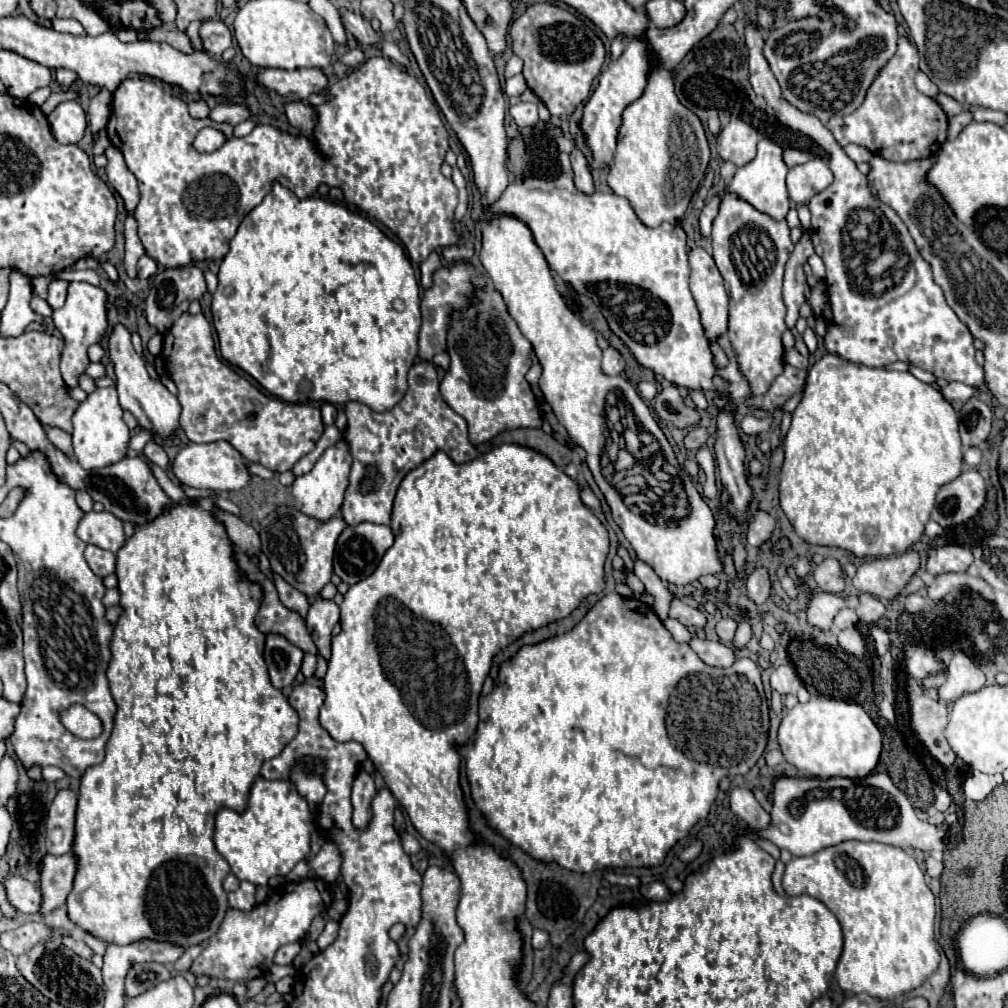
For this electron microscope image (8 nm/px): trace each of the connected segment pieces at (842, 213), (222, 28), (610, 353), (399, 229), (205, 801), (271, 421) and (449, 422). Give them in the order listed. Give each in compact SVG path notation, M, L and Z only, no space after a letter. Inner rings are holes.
M747 23L745 27L745 41L749 47L751 85L755 93L765 97L767 107L773 109L783 125L811 137L829 153L835 179L807 203L811 211L813 245L827 269L827 297L833 309L825 347L831 353L865 367L883 367L893 361L905 361L939 379L959 381L979 389L985 383L985 373L975 361L973 335L947 305L941 287L933 281L929 263L917 253L917 247L897 213L873 197L865 175L859 173L857 165L833 141L833 135L817 117L801 113L787 101L781 101L777 79L761 53L763 35L753 23ZM861 209L871 211L871 225L863 225L857 213Z
M203 21L199 27L199 37L203 43L203 49L211 55L221 55L225 49L233 45L231 31L223 21Z
M613 347L603 351L603 365L601 365L605 375L621 375L625 369L625 361L621 357L621 353Z
M377 55L331 85L327 93L331 99L313 107L317 117L313 137L291 135L273 125L257 125L249 135L233 137L233 125L215 123L209 117L191 117L187 103L181 97L171 95L153 79L121 81L113 93L107 135L123 153L127 169L139 181L141 201L135 209L135 221L145 253L163 267L185 267L197 261L223 259L241 219L263 201L275 181L291 189L297 197L309 197L322 183L341 188L347 205L389 227L401 239L409 259L415 263L423 263L435 249L457 245L457 187L441 173L445 153L449 151L449 135L425 87L407 69L395 65L389 57ZM203 127L223 131L229 141L213 153L197 153L191 143Z
M197 499L191 505L177 505L169 517L157 517L153 525L135 529L135 535L117 553L115 573L121 591L119 603L123 605L125 613L115 623L115 633L111 639L113 657L107 669L111 693L117 703L117 715L111 739L107 741L107 755L103 763L89 767L81 779L73 839L77 873L73 889L67 897L67 917L83 931L105 943L129 945L141 939L149 939L167 941L179 947L193 947L205 943L217 933L225 911L229 909L227 893L223 891L223 879L231 869L229 863L217 853L213 843L215 815L221 809L231 809L237 813L245 811L251 785L259 777L263 761L277 757L277 753L281 753L281 749L297 735L299 727L297 711L289 705L283 693L271 685L267 665L263 661L265 635L255 627L257 597L261 597L261 589L257 589L257 585L245 585L245 581L237 581L237 569L233 569L233 545L225 533L225 527L213 517L213 509L215 503L211 499Z
M183 313L165 335L161 355L171 379L179 389L177 399L183 407L181 429L193 443L211 443L223 439L231 443L245 459L275 473L283 473L289 471L301 457L311 453L323 435L325 425L321 421L319 407L285 403L269 397L217 359L211 325L203 313Z
M427 361L415 363L408 372L407 382L409 387L405 397L389 411L375 413L373 409L369 409L363 403L357 403L357 401L349 401L345 407L349 423L347 423L347 431L343 435L345 435L345 439L351 447L351 455L353 455L349 487L345 493L343 507L341 507L341 515L347 521L347 525L359 525L363 521L389 525L395 491L397 491L403 475L409 473L411 469L415 469L417 465L421 465L423 461L427 461L431 455L435 455L437 449L447 453L455 463L467 463L477 457L477 451L467 437L465 419L461 415L457 415L451 407L447 407L447 403L443 401L443 397L439 393L439 379L437 379L435 367Z

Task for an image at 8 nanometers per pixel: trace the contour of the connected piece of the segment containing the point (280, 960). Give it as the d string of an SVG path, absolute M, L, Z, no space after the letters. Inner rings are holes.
M299 943L283 945L283 947L277 951L277 955L275 955L275 963L277 963L277 965L291 965L297 953L299 953Z

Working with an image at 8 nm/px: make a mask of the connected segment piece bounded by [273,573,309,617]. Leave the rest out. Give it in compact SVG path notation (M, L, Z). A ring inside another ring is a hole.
M273 573L273 581L275 581L275 587L277 587L277 591L279 591L281 603L283 603L285 607L301 613L301 615L305 617L305 609L309 609L307 597L305 597L301 591L297 591L295 587L291 587L291 585L289 585L281 575L277 575L277 573Z

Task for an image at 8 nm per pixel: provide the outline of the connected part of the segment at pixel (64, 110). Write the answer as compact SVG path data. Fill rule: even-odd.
M65 101L57 105L57 109L47 119L55 139L63 145L79 143L87 127L85 111L77 101Z

